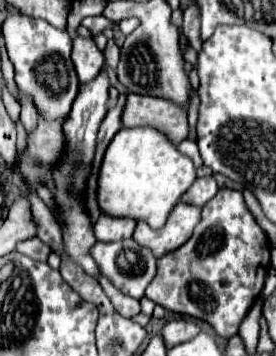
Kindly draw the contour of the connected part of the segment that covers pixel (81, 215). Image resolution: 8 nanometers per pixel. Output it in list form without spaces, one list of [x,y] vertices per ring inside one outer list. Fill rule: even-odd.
[[[102,70],[100,78],[96,78],[96,82],[88,82],[88,86],[80,86],[80,94],[76,96],[76,102],[62,126],[64,130],[64,138],[66,138],[66,146],[62,150],[62,154],[58,156],[58,160],[54,162],[52,168],[52,192],[54,192],[54,216],[62,228],[62,246],[64,246],[64,254],[76,262],[78,266],[82,266],[82,270],[86,274],[92,274],[100,286],[104,288],[106,296],[110,298],[110,302],[114,304],[114,308],[124,316],[124,318],[132,318],[140,312],[140,304],[136,298],[130,298],[126,294],[122,294],[96,266],[94,258],[90,256],[90,248],[96,244],[96,236],[92,230],[92,220],[86,208],[86,186],[88,186],[88,178],[90,178],[90,170],[92,170],[92,160],[94,160],[94,152],[96,152],[96,136],[100,130],[100,124],[104,120],[104,116],[108,114],[108,76]]]

